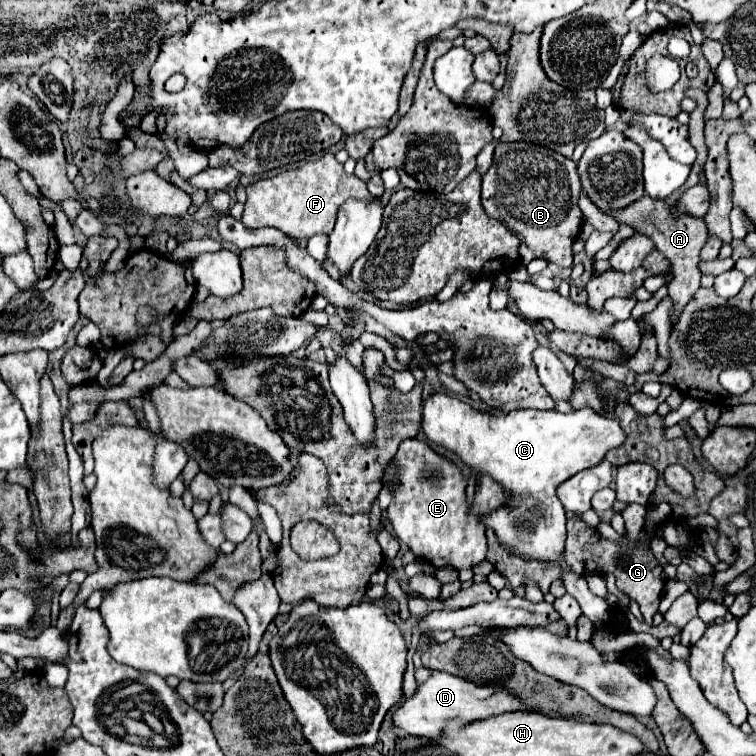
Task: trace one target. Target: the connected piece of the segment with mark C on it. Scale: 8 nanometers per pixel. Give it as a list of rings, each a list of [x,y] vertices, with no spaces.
[[[434,392],[422,406],[422,428],[428,440],[456,452],[472,470],[478,472],[478,476],[490,474],[512,496],[508,498],[508,504],[484,518],[484,524],[494,528],[498,540],[512,552],[520,556],[524,554],[528,560],[558,562],[562,566],[566,592],[578,600],[582,614],[596,628],[610,624],[612,608],[606,600],[588,590],[584,576],[566,568],[566,514],[558,502],[556,486],[580,470],[600,464],[608,450],[622,446],[624,430],[620,424],[588,408],[566,414],[556,410],[514,410],[506,416],[492,416],[478,412],[444,392]]]

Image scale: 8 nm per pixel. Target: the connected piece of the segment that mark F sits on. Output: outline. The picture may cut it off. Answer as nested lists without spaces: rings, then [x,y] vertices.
[[[330,152],[296,170],[286,170],[274,178],[258,180],[246,188],[246,194],[248,202],[244,204],[242,224],[246,228],[272,226],[290,238],[312,238],[320,232],[330,234],[336,222],[336,212],[348,198],[372,198],[366,182],[356,176],[348,176],[344,166]]]

